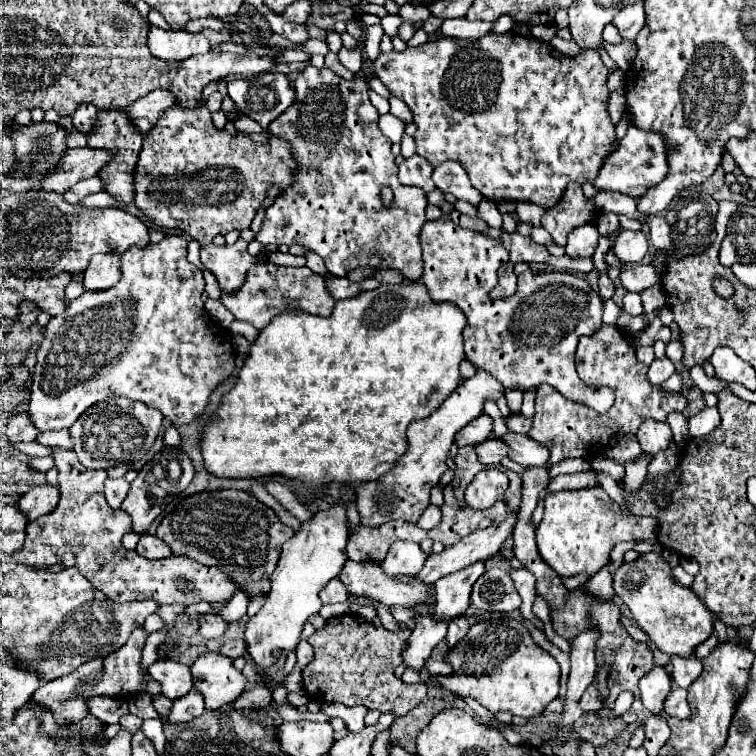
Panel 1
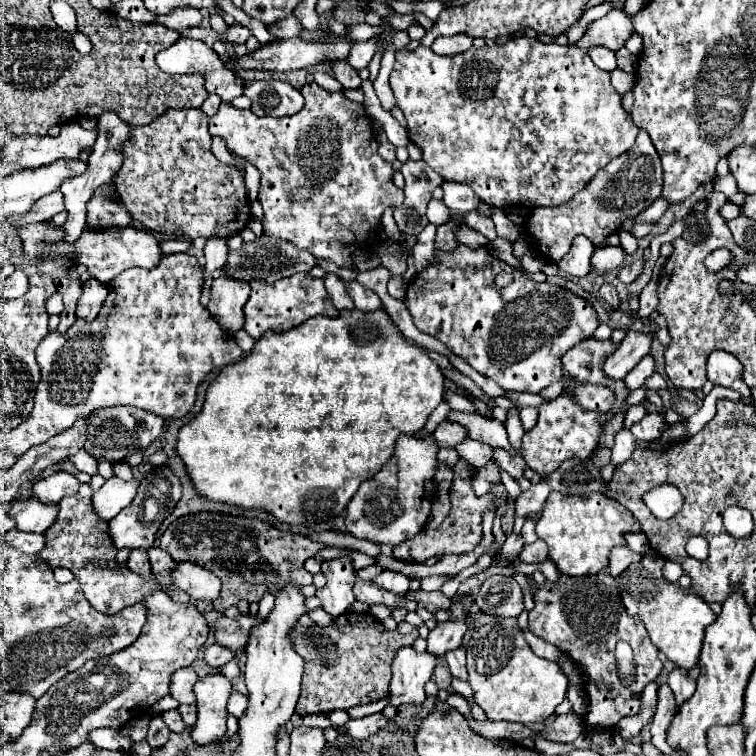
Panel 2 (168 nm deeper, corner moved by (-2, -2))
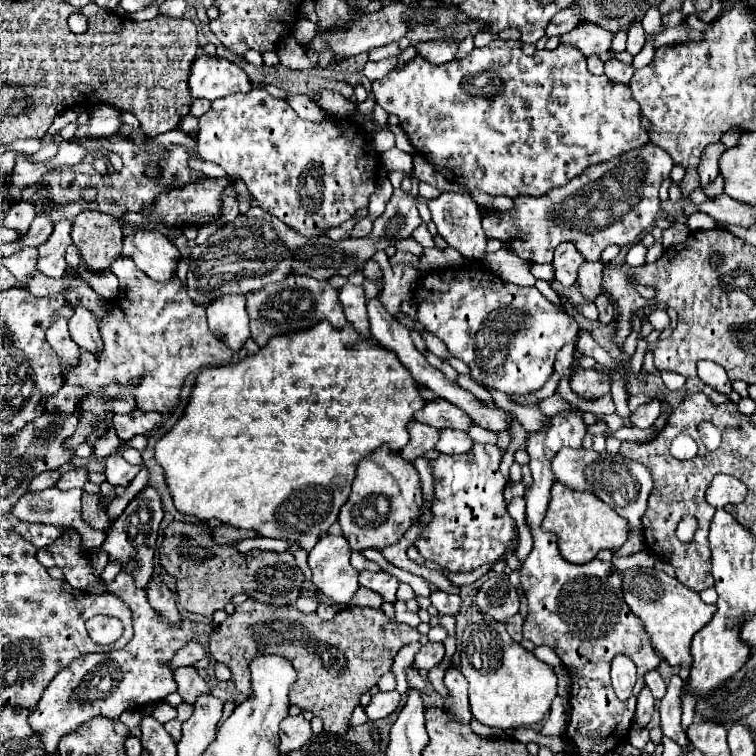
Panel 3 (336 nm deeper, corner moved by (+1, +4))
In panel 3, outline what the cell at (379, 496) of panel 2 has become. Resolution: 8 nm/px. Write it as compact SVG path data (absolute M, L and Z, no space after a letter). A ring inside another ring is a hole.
M382 445L356 465L352 493L340 509L338 523L352 551L364 549L382 551L384 547L390 547L400 541L406 529L420 515L420 505L422 505L422 491L418 471L414 469L412 463L404 461L398 453L392 453L386 445Z

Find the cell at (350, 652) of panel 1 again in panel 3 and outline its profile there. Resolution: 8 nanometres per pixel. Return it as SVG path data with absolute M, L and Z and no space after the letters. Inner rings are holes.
M246 599L236 607L234 615L220 623L210 635L210 655L230 667L236 689L250 697L250 661L258 655L280 655L286 657L296 669L296 683L290 689L290 703L312 711L324 721L326 733L346 733L350 729L350 715L360 703L360 697L370 691L384 673L390 671L394 657L402 645L418 641L420 633L414 627L402 625L384 615L384 611L372 607L352 607L340 611L332 621L322 621L316 613L302 613L296 607L268 607L254 599Z

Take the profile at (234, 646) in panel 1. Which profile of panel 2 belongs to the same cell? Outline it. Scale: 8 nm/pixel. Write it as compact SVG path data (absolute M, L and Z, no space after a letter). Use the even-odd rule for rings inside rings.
M213 643L205 649L205 661L211 665L211 667L223 667L225 663L229 663L233 659L233 651L229 651L227 647L221 647L219 643Z

